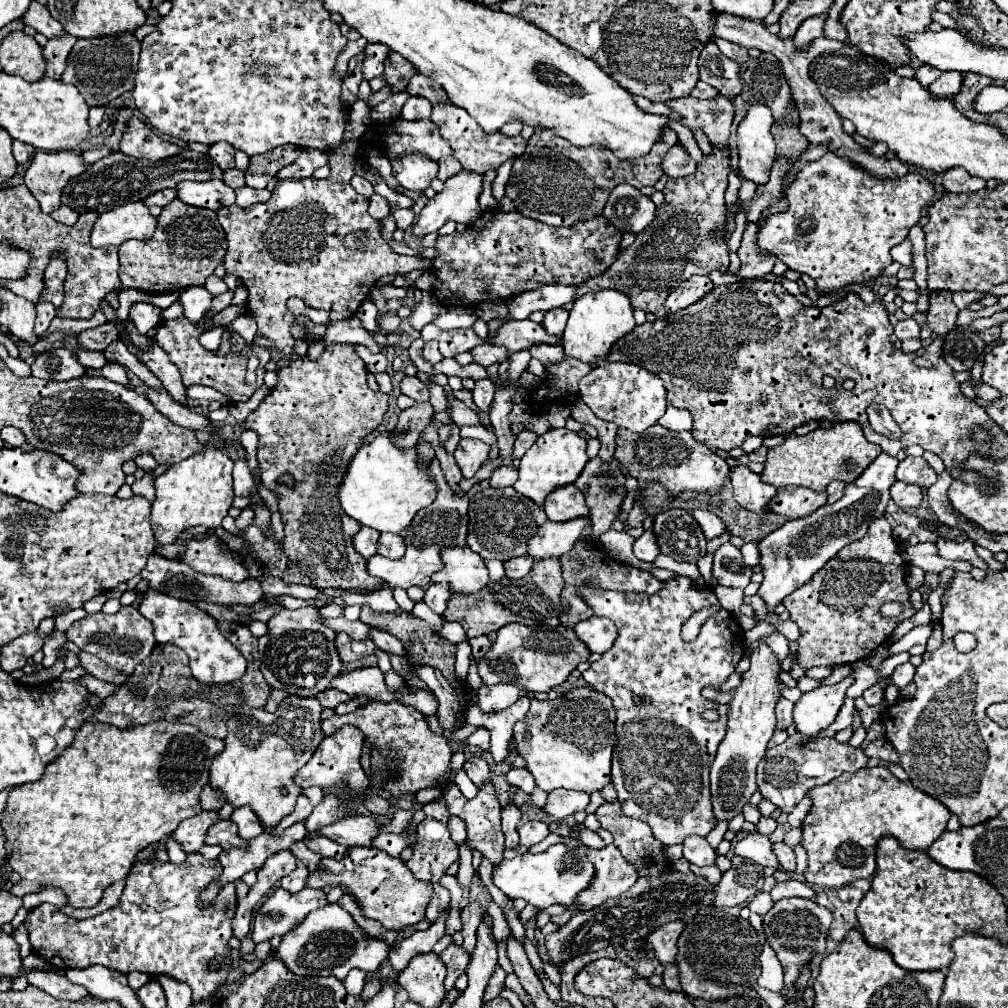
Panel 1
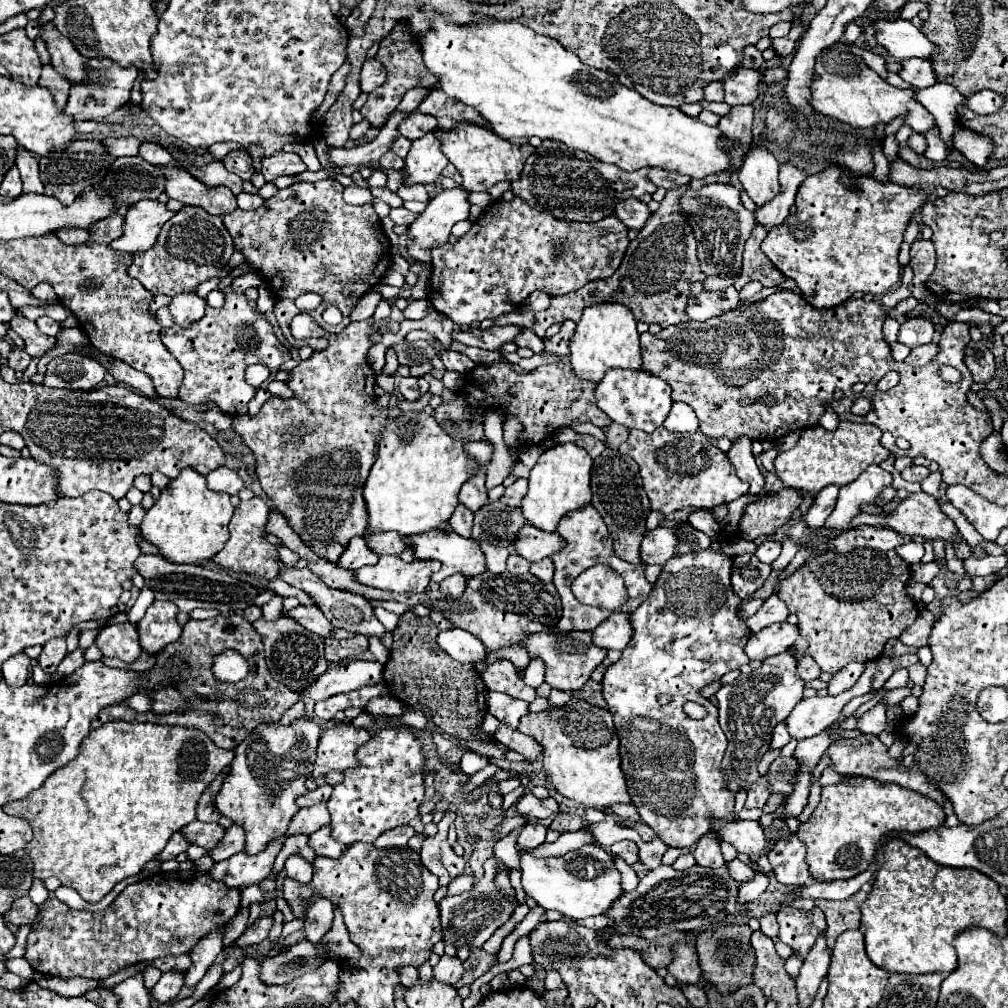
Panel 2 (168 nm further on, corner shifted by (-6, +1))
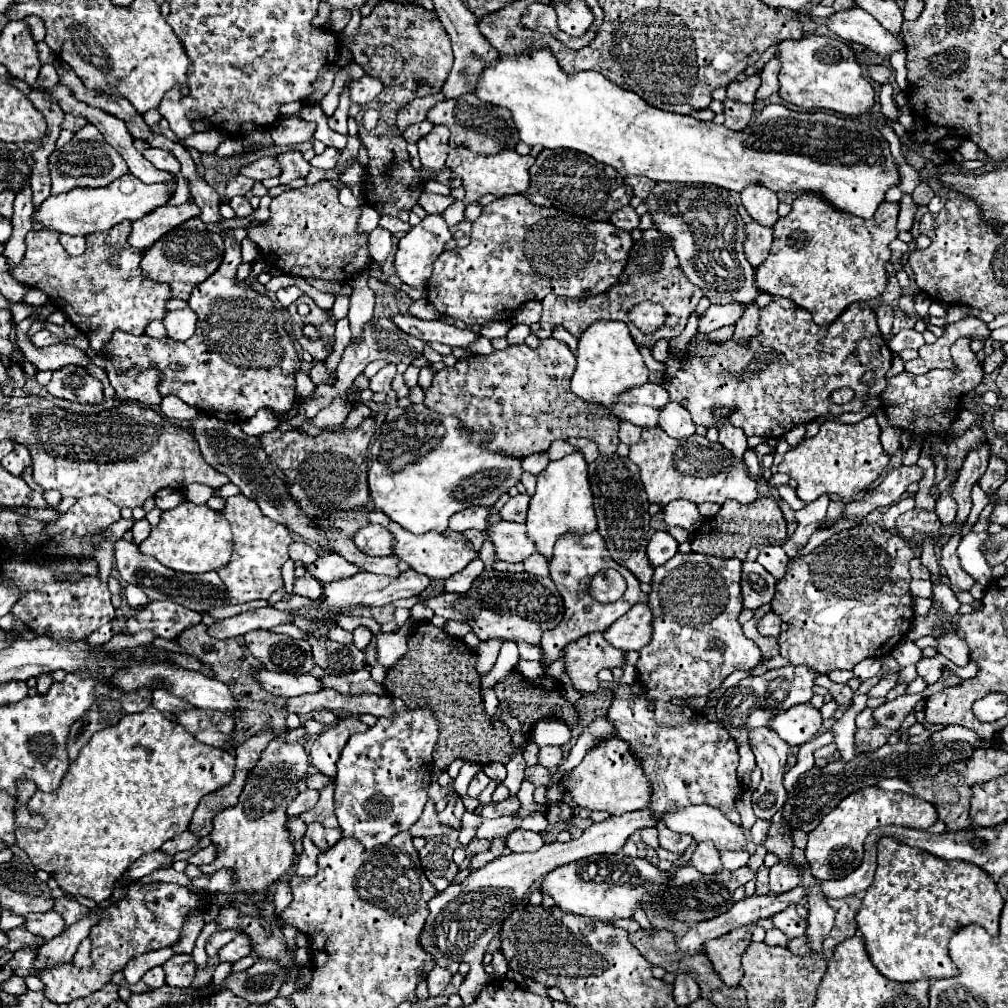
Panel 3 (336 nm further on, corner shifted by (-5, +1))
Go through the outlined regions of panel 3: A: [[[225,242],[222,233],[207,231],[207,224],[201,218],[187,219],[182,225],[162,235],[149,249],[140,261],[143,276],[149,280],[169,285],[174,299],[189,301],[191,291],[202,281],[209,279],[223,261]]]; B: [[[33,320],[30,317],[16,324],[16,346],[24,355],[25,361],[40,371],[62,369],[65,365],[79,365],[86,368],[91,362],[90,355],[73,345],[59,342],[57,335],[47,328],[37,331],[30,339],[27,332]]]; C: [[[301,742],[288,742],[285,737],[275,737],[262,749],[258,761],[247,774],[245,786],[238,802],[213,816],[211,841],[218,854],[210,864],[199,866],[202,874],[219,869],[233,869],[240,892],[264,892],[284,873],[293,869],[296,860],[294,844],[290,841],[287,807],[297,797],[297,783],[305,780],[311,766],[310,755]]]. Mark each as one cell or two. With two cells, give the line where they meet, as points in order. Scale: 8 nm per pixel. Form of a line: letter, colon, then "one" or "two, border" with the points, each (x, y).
A: one
B: two, border (31, 338), (30, 340), (37, 346), (58, 342)
C: one

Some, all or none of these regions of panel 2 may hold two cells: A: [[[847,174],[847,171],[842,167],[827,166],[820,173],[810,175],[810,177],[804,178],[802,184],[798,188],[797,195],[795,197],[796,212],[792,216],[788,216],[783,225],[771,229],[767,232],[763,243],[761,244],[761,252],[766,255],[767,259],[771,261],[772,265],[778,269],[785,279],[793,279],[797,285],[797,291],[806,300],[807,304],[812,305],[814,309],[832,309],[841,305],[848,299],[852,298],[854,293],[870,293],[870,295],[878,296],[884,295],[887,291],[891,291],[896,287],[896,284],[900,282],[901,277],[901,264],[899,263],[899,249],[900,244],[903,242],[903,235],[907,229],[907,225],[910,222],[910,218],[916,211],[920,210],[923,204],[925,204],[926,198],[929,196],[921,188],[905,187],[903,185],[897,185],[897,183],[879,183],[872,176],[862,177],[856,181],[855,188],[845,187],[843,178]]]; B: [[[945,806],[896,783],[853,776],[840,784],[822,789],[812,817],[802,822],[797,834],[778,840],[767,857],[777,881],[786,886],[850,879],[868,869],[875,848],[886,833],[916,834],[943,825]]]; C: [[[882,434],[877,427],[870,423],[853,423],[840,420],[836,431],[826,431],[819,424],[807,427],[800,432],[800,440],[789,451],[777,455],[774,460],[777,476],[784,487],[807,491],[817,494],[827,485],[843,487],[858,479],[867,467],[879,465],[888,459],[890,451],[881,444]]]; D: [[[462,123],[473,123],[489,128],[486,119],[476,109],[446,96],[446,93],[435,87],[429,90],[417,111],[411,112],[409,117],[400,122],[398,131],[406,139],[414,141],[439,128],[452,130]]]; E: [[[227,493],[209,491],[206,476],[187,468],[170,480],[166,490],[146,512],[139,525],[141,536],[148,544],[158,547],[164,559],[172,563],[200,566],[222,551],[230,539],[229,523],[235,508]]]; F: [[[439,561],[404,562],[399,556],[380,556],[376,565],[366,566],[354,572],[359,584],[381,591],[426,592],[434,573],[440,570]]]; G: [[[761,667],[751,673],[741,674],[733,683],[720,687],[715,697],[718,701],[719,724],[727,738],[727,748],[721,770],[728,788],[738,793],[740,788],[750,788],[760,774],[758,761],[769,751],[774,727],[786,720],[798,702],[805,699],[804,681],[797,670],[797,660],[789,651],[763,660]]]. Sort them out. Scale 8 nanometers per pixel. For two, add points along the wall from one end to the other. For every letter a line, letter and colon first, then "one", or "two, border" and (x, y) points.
A: one
B: two, border (797, 834), (797, 837), (806, 847), (805, 861), (809, 875), (813, 880)
C: one
D: two, border (417, 110), (433, 116), (437, 120), (439, 127)
E: one
F: one
G: one

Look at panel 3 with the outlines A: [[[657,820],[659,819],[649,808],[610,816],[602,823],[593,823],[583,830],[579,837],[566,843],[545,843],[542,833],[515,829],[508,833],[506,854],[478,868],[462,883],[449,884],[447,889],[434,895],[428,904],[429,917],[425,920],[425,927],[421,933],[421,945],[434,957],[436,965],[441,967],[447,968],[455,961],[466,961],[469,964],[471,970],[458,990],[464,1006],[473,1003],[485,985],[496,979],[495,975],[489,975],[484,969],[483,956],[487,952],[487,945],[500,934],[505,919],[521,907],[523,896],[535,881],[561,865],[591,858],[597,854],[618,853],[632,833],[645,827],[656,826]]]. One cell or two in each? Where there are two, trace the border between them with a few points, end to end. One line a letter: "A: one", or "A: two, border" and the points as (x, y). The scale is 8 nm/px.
A: two, border (545, 844), (531, 851), (507, 851)

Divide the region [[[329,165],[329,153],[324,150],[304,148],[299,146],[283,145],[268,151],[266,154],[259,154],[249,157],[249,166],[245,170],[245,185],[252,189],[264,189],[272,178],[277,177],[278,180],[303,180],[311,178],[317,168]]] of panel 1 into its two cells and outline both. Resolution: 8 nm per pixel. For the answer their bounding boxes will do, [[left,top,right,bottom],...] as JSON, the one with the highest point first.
[[245,145,302,189],[276,148,329,180]]

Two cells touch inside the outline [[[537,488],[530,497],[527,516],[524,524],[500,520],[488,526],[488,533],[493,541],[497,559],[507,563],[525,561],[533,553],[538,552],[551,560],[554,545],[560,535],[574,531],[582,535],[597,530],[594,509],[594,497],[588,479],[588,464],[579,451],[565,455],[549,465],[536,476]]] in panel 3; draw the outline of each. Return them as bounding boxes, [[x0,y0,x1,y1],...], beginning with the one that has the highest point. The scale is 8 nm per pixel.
[[524,451,597,560],[487,520,537,563]]

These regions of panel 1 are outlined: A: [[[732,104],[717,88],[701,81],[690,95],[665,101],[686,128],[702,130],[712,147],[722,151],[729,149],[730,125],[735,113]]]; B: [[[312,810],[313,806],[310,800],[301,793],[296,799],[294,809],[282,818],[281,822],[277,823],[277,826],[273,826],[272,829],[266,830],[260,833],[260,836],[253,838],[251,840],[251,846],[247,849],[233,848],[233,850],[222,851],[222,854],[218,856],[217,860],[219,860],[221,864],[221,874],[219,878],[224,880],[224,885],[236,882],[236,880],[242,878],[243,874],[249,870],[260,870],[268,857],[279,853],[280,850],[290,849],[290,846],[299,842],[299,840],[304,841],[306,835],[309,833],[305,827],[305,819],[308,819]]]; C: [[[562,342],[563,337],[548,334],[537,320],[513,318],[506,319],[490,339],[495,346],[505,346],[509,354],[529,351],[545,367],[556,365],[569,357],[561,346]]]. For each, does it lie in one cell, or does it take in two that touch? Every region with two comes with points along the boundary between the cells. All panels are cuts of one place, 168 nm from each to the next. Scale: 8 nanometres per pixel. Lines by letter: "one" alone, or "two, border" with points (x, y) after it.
A: two, border (719, 93), (709, 98), (696, 98), (688, 95)
B: two, border (304, 821), (296, 821), (280, 834), (272, 834), (268, 830)
C: two, border (560, 344), (537, 343), (528, 350)

